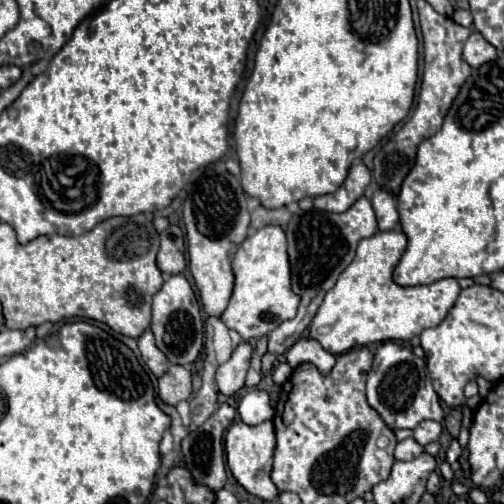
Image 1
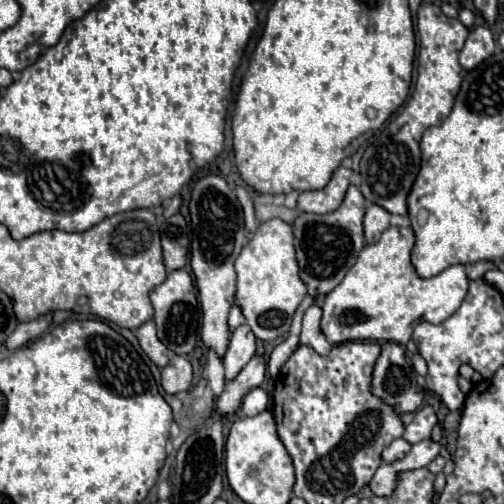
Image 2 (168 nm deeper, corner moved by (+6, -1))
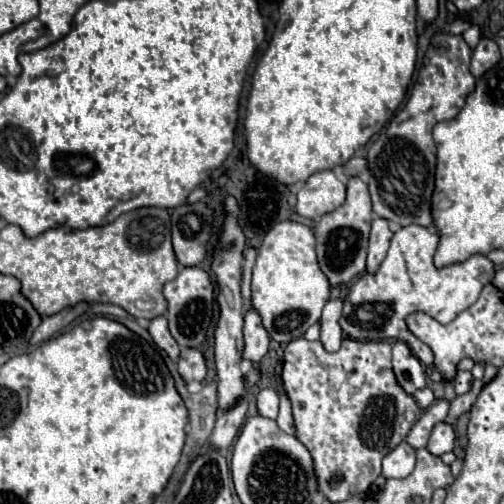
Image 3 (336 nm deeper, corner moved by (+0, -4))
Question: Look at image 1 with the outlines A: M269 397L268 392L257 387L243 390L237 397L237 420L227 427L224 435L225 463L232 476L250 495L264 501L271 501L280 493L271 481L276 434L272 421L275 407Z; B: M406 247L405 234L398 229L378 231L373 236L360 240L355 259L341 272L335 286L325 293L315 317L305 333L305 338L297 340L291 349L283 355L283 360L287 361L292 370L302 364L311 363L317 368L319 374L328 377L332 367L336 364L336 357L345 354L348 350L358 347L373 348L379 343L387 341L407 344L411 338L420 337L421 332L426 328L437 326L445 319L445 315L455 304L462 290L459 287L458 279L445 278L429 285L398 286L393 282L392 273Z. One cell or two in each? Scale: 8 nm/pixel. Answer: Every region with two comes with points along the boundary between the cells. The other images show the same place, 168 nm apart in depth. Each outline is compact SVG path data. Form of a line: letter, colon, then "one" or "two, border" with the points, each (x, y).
A: two, border (237, 420), (239, 419), (249, 425), (256, 425), (267, 419), (271, 420)
B: two, border (305, 338), (314, 339), (327, 351), (336, 356)

